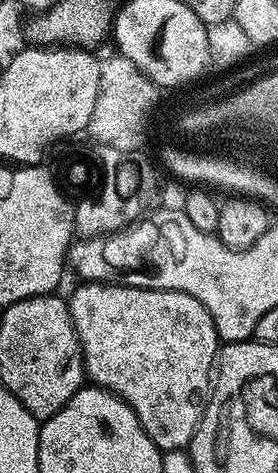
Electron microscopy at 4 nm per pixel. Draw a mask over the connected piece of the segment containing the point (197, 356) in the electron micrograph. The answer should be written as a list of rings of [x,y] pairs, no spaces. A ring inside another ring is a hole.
[[[84,281],[79,285],[81,287],[68,299],[68,308],[74,321],[74,329],[78,333],[80,344],[84,350],[84,370],[87,378],[95,386],[104,387],[107,391],[112,391],[127,401],[139,417],[142,429],[152,438],[154,445],[160,448],[161,452],[179,451],[187,448],[199,431],[200,422],[204,420],[204,412],[210,402],[210,392],[214,387],[214,368],[218,362],[218,340],[210,313],[201,303],[194,301],[194,297],[177,291],[155,291],[141,287],[121,287],[118,283],[93,283],[91,281]]]

